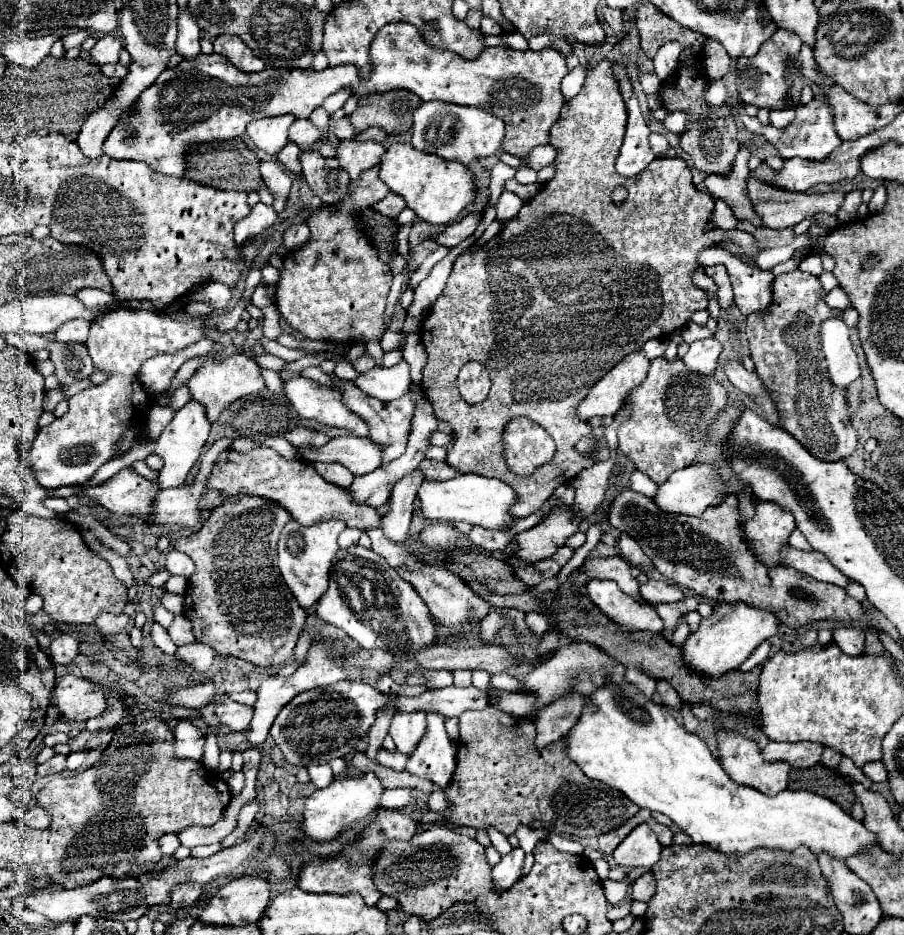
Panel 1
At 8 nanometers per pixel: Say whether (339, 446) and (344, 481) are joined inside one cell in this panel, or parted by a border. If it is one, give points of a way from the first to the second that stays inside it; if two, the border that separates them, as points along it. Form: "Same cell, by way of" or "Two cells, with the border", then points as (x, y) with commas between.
Two cells, with the border (314, 464), (315, 462), (337, 464), (341, 463), (344, 467), (347, 467), (347, 470), (350, 470), (355, 476)

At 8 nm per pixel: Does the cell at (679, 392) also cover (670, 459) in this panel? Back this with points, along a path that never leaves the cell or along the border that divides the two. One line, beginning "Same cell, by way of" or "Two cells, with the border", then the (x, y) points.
Same cell, by way of (677, 429), (669, 458)

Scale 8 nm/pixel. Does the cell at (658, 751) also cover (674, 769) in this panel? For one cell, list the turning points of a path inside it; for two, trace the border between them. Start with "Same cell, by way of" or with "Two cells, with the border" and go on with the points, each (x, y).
Same cell, by way of (666, 761)

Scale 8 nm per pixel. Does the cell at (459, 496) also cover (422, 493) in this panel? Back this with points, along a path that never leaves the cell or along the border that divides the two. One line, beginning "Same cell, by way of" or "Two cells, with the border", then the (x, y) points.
Same cell, by way of (441, 498)

